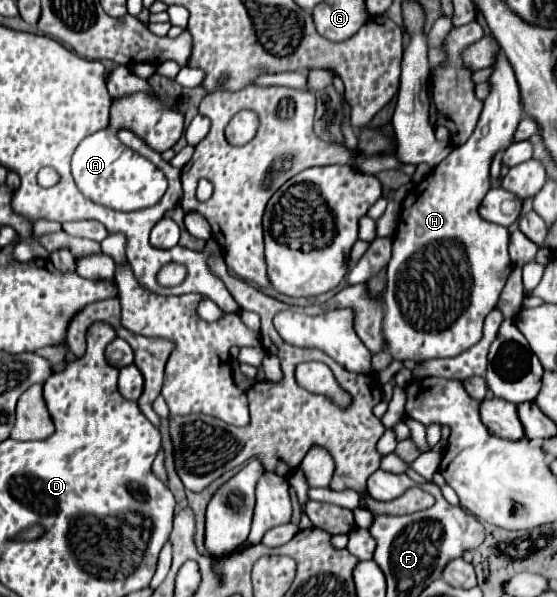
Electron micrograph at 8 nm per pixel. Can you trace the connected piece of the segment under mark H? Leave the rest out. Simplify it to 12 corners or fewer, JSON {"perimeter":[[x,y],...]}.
{"perimeter":[[497,55],[477,129],[401,203],[383,333],[393,359],[481,339],[511,273],[479,215],[523,117]]}

